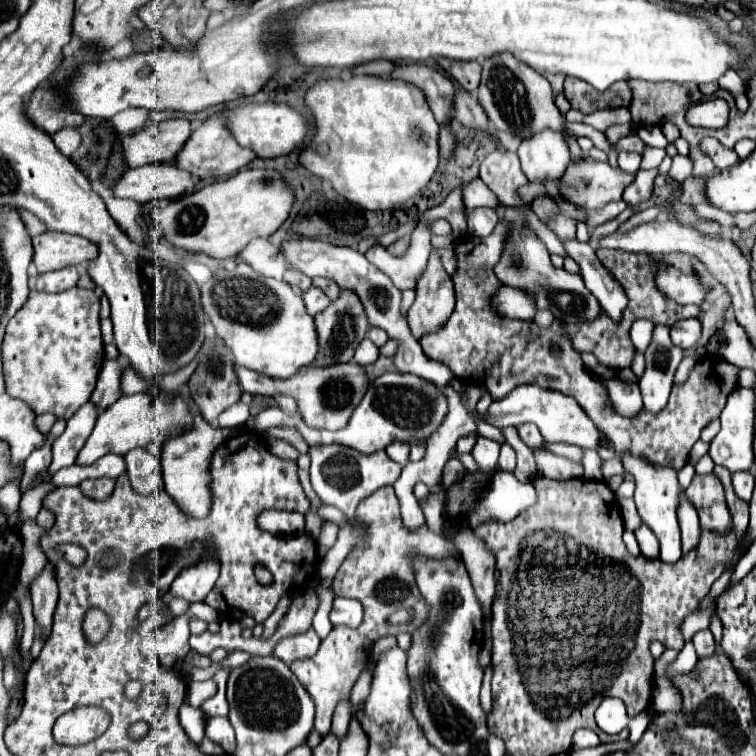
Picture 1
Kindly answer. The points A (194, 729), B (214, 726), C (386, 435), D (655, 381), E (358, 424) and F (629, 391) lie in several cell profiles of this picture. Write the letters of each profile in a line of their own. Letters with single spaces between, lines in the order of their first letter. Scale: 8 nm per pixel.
A
B
C E
D
F

